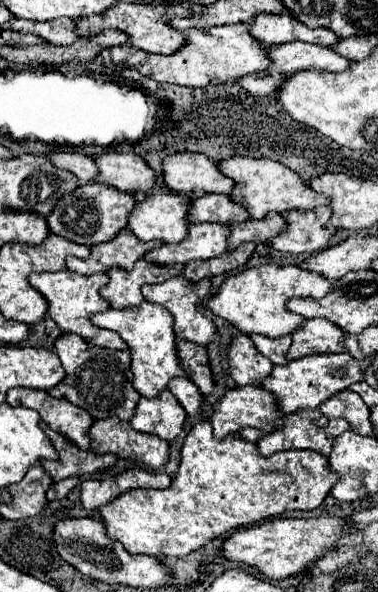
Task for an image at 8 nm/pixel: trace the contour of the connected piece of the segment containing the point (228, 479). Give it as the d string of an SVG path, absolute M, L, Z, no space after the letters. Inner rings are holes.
M203 419L193 423L185 437L181 465L169 489L131 489L99 513L109 537L121 541L129 553L183 557L237 527L293 509L315 509L337 481L339 475L317 451L281 451L267 459L239 433L215 439L211 423Z

